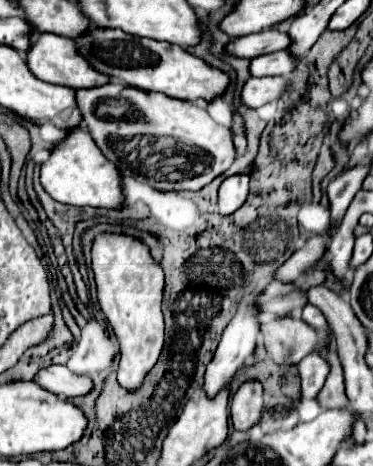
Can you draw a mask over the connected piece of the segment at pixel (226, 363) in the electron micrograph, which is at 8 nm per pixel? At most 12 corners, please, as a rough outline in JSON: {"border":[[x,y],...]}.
{"border":[[254,308],[230,320],[204,374],[214,398],[252,354],[260,336]]}

